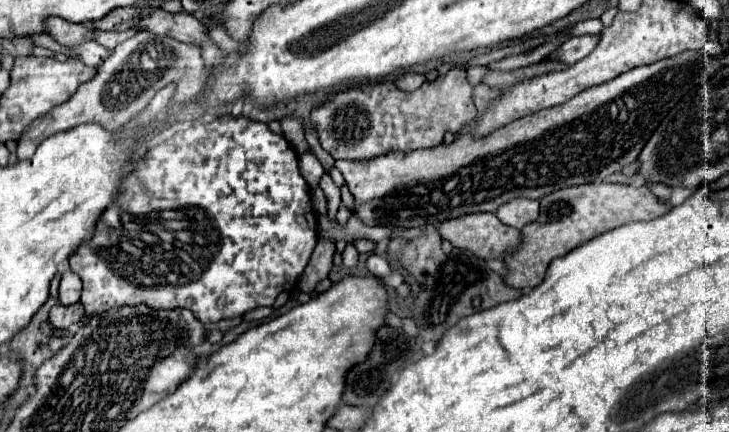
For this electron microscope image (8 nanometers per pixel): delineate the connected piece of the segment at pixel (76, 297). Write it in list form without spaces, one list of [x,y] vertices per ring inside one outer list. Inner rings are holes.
[[[68,271],[66,275],[62,275],[60,303],[62,305],[74,305],[80,301],[80,293],[82,293],[82,279],[74,271]]]

